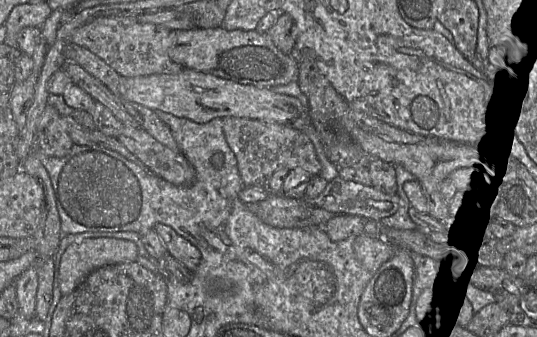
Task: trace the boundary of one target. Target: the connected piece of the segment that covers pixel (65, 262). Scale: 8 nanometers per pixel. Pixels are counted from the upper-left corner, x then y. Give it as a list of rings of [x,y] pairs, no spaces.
[[[115,238],[85,239],[69,245],[61,257],[59,287],[62,296],[71,294],[94,270],[136,261],[137,245]]]

